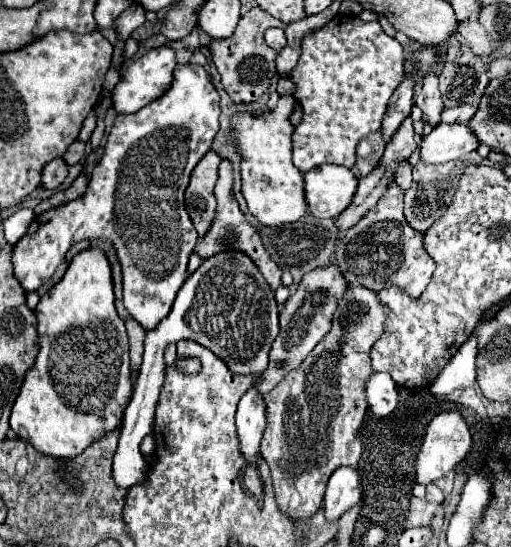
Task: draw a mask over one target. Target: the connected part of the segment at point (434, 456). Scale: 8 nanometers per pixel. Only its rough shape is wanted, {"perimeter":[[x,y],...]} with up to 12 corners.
{"perimeter":[[456,411],[426,427],[418,483],[434,483],[470,451],[472,435]]}

